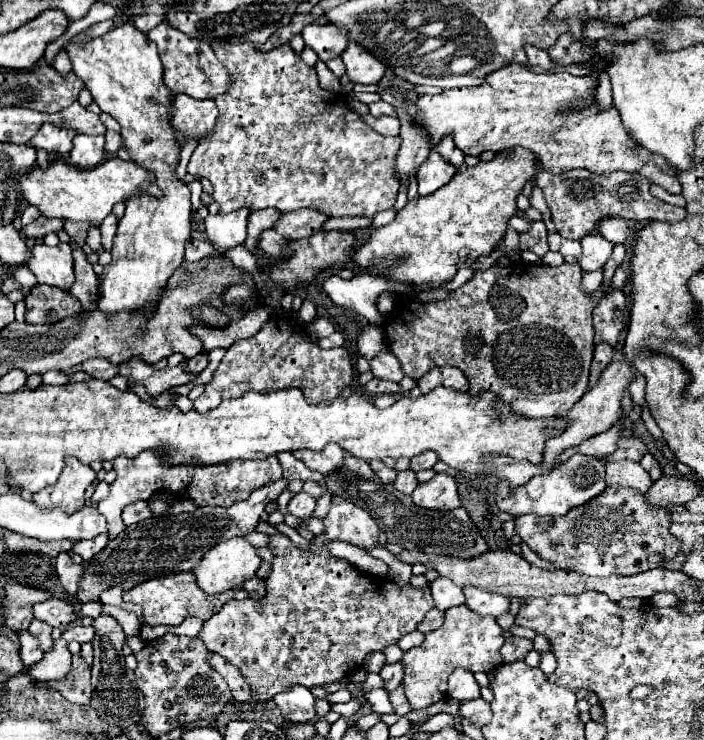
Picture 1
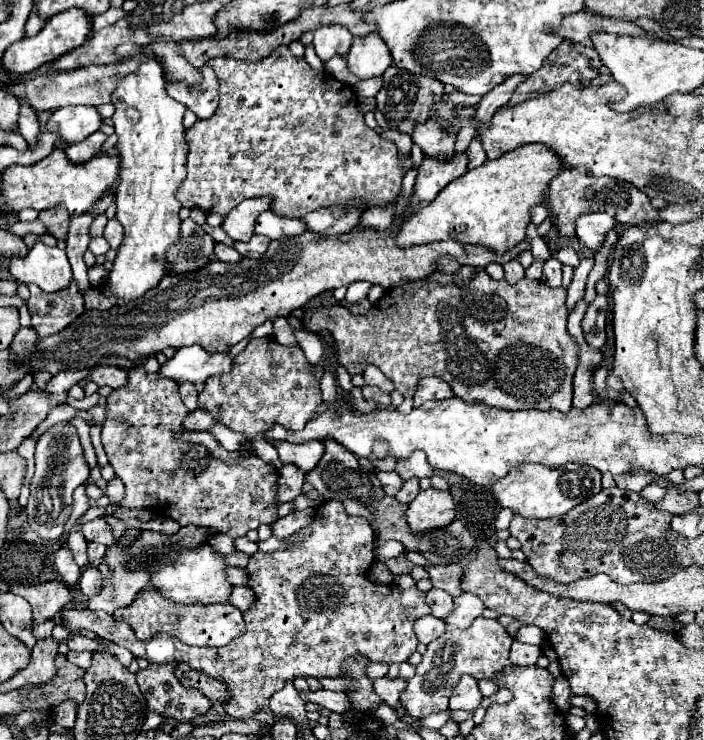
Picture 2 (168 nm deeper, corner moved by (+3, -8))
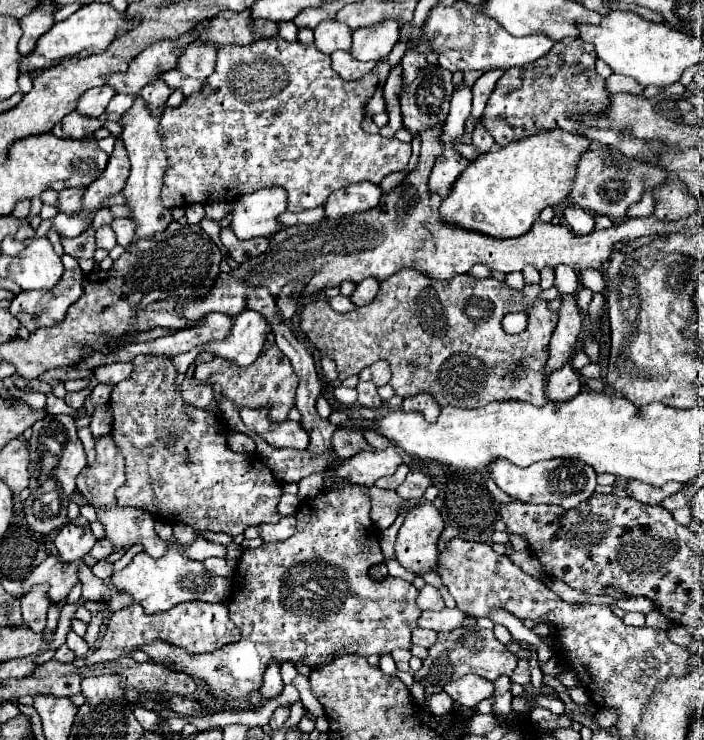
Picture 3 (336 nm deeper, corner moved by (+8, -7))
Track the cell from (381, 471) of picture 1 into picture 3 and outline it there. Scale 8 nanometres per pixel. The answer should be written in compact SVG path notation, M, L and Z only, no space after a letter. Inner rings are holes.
M402 464L402 466L396 470L396 474L392 474L392 476L384 476L384 478L376 480L374 486L382 488L382 490L396 490L396 488L404 482L404 478L406 478L408 472L410 472L410 468L408 468L406 464Z

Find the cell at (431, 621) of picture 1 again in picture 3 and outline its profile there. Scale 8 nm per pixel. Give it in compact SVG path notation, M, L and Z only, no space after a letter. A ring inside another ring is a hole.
M416 626L416 630L412 630L412 644L430 648L434 642L436 642L436 632L434 630L420 628L420 626Z

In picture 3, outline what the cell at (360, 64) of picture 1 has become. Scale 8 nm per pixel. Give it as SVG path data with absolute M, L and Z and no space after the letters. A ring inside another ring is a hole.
M382 22L368 28L358 28L352 34L350 54L360 62L382 60L390 54L392 46L398 42L398 22Z

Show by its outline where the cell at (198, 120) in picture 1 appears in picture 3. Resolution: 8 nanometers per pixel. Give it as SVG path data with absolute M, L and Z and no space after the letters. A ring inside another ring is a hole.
M190 44L176 68L162 74L162 80L172 90L182 90L184 98L198 94L204 88L206 78L212 74L216 62L216 48L212 44Z

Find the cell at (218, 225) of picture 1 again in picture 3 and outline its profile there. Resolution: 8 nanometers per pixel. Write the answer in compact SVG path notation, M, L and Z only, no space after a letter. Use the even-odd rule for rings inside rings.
M262 188L252 194L244 194L232 204L230 230L240 240L270 236L280 230L278 216L286 210L286 192L282 188Z

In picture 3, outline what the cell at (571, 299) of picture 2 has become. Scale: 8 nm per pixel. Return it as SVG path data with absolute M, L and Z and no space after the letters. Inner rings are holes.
M574 294L562 296L562 306L558 310L558 316L560 316L558 326L550 340L550 360L546 366L548 372L552 372L552 370L556 370L556 366L560 368L564 364L564 360L572 352L574 342L582 328L582 318L580 318L580 310L576 306Z

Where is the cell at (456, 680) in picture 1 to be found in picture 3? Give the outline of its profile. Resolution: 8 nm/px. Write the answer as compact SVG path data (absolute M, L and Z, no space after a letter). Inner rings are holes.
M466 674L464 678L458 678L456 682L450 682L444 686L444 692L460 706L474 708L480 700L486 700L492 696L494 686L486 678L478 678L476 674Z

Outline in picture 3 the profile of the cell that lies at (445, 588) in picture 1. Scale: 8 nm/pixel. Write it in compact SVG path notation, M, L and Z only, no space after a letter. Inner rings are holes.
M428 584L420 590L416 604L418 604L420 610L442 610L444 608L444 600L442 600L438 588L428 586Z

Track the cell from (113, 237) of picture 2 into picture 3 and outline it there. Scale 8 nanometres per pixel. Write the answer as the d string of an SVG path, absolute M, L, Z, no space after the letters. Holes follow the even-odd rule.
M116 218L116 220L112 220L112 230L114 230L114 234L116 234L116 240L118 240L118 244L120 246L128 246L130 244L130 240L132 240L132 234L134 234L134 228L136 228L136 224L134 222L130 222L130 218Z

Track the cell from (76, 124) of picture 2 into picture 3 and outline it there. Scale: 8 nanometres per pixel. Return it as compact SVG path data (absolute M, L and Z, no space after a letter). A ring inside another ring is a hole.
M100 86L100 88L90 88L86 90L78 102L76 102L76 112L80 116L88 116L88 118L98 118L100 114L104 114L110 98L116 92L110 86Z

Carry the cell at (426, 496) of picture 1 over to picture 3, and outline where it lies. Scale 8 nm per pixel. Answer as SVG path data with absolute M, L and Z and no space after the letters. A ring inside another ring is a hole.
M422 500L408 510L394 546L398 562L414 574L428 572L438 562L436 540L442 530L442 514L430 500Z

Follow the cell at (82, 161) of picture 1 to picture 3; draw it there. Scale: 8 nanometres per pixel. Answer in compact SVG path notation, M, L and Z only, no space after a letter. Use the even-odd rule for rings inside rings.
M70 112L62 118L62 128L68 138L82 140L82 138L94 136L94 132L102 128L102 122L98 118L84 118L76 112Z

